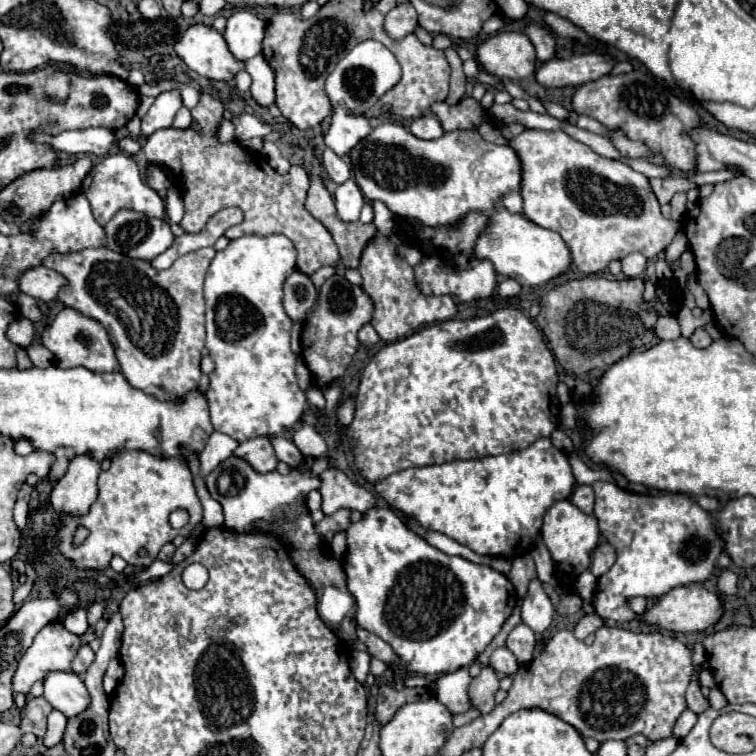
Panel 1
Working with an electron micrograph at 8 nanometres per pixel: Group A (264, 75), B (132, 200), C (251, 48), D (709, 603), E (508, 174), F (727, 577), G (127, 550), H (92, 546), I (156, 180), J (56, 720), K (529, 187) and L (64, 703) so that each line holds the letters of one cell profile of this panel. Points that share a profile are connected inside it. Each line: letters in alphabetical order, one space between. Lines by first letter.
A
B
C
D
E
F
G H
I
J
K
L

